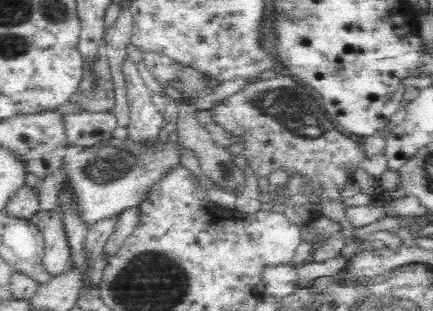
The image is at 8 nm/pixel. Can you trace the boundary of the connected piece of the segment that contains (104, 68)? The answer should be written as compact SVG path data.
M101 51L95 55L81 54L81 60L83 60L81 63L82 77L77 91L67 102L79 107L80 112L113 114L117 95L108 57L104 51Z

